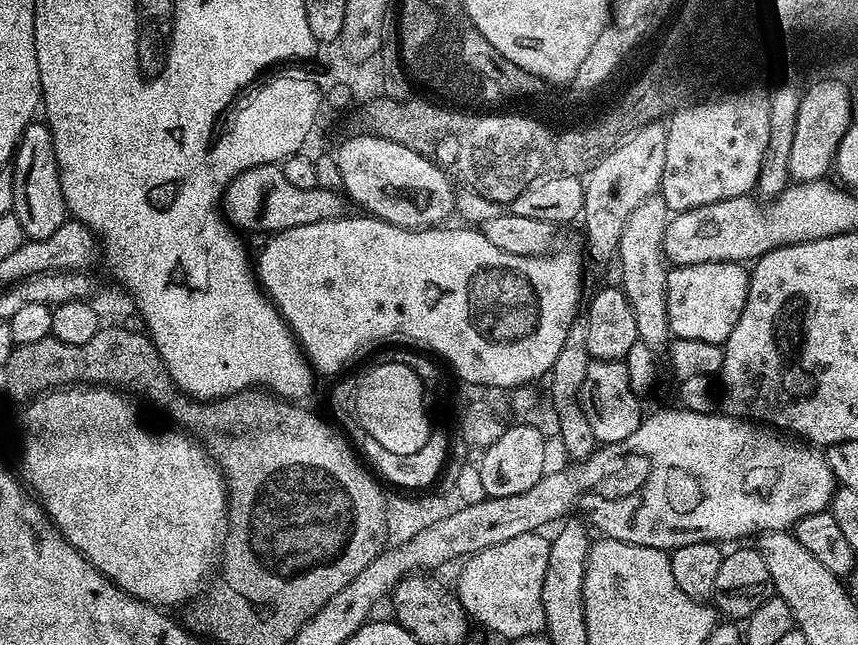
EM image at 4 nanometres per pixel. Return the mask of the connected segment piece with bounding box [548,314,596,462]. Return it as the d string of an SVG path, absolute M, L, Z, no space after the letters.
M577 315L576 320L571 324L570 333L566 336L566 342L563 343L562 351L555 359L555 364L548 378L548 382L550 382L548 394L552 397L553 412L558 414L560 432L558 438L570 456L568 458L576 462L588 459L596 449L593 431L590 429L590 424L586 421L586 416L582 413L580 406L582 384L592 361L589 351L586 350L587 321L587 315Z

